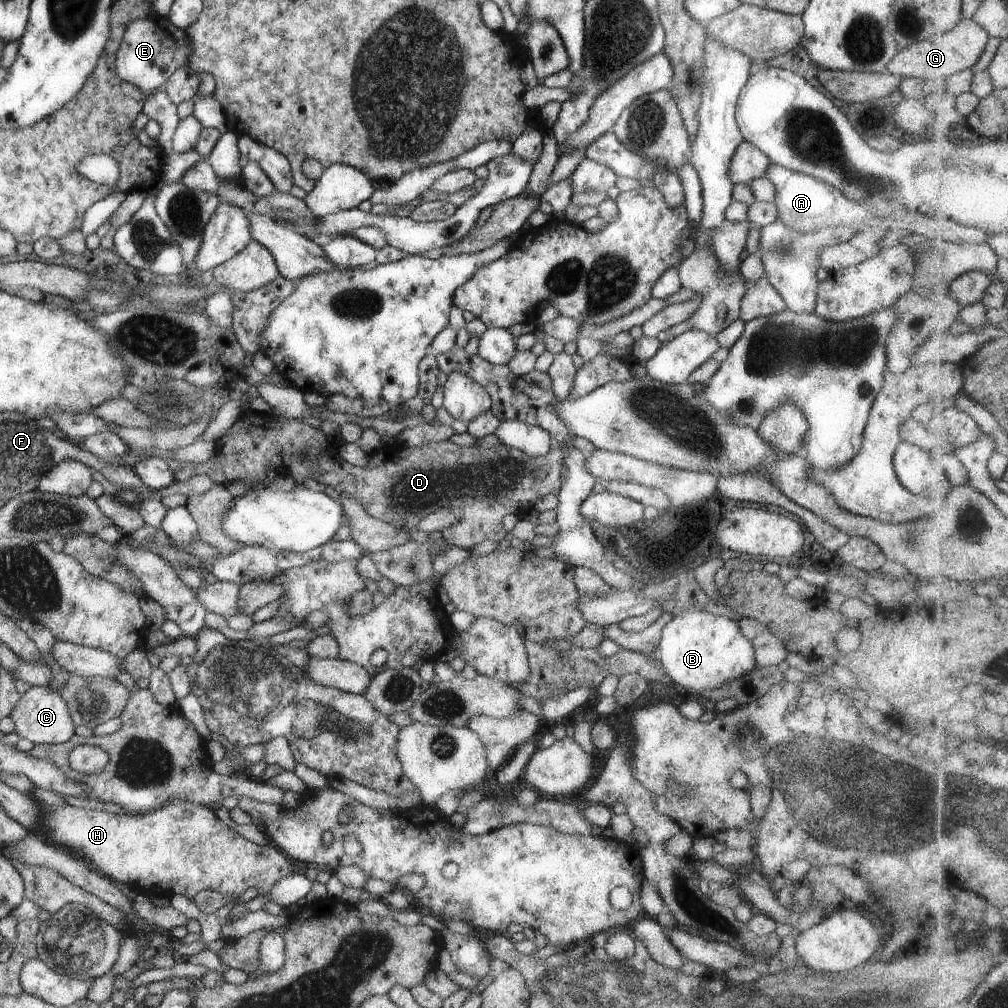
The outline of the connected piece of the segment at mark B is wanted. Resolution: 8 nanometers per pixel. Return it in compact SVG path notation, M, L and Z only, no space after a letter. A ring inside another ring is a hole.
M699 610L676 612L674 617L661 628L660 638L657 642L656 654L662 664L665 674L669 680L689 692L701 692L707 688L721 688L721 684L731 682L753 670L755 660L753 658L754 648L743 636L737 622L726 617L716 616Z

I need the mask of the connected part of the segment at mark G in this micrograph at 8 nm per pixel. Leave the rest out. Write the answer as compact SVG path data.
M964 18L947 34L937 33L923 40L914 42L899 50L883 67L882 73L897 74L899 78L915 77L923 80L946 80L958 72L972 70L981 60L988 47L990 36L988 30L971 18Z

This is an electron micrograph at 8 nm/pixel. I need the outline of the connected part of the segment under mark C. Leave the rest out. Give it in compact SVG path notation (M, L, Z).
M31 686L20 696L15 710L9 716L14 729L12 730L19 739L26 738L34 745L37 744L59 744L73 736L73 720L69 716L69 711L65 701L47 686Z

